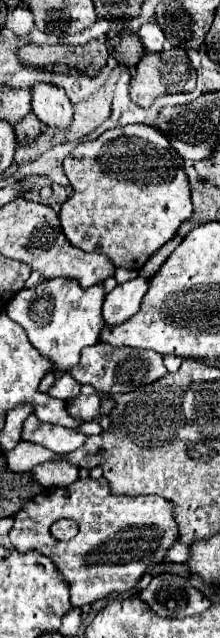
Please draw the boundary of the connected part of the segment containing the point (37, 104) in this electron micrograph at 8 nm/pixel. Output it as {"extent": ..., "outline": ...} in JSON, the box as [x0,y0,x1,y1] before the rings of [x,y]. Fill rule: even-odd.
{"extent":[32,84,72,130],"outline":[[[36,84],[32,88],[32,112],[48,128],[66,130],[72,124],[72,104],[62,88]]]}

